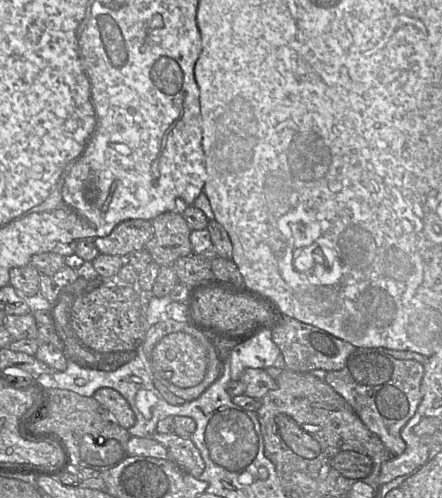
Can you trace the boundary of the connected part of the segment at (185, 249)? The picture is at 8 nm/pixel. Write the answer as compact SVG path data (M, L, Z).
M169 211L151 220L153 237L145 249L160 266L173 266L178 258L193 252L191 228L181 212Z

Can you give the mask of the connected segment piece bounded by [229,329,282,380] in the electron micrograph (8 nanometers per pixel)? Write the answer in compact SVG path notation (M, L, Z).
M273 329L265 330L250 341L235 346L229 354L231 380L239 380L248 368L280 368L274 365L282 353L272 339L272 331Z

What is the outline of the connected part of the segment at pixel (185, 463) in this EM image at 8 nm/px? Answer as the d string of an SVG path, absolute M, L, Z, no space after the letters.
M155 433L153 437L161 443L168 452L168 458L175 462L180 468L194 477L199 478L205 468L205 463L200 451L191 438L184 438L176 433Z

